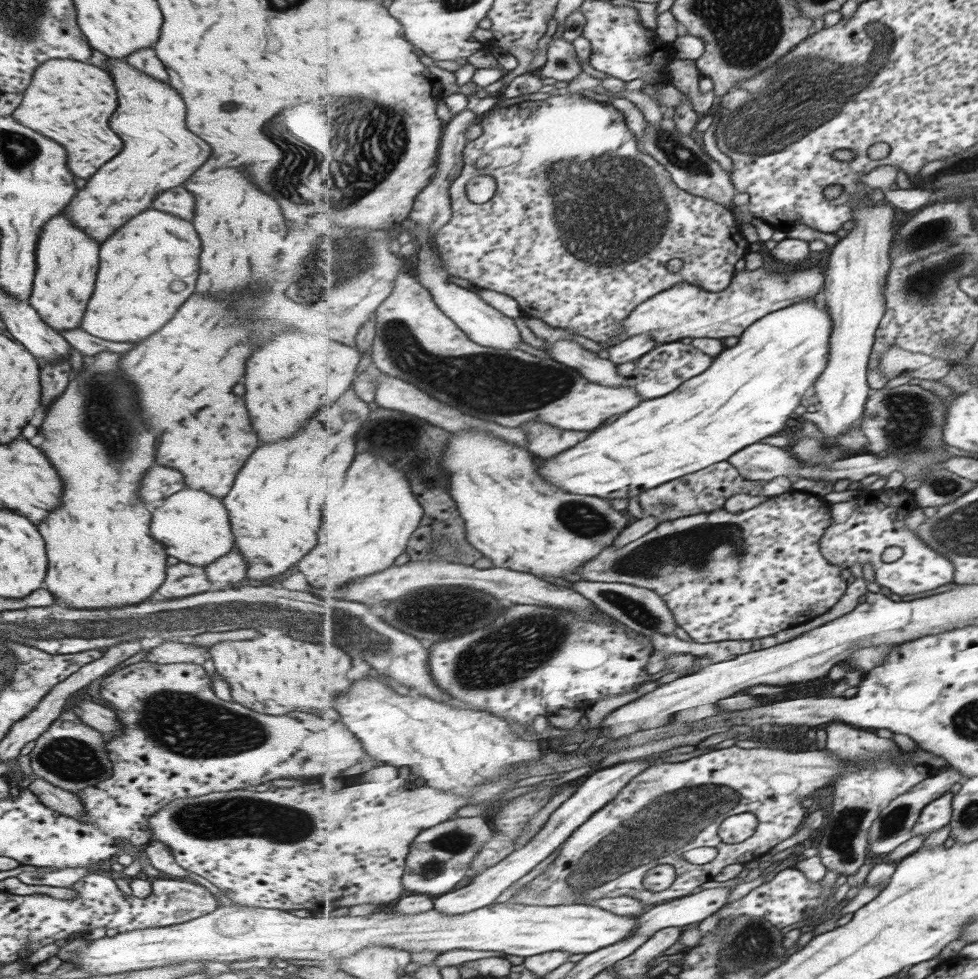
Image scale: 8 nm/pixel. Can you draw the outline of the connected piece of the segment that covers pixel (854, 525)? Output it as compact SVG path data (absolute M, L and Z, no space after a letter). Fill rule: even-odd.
M901 488L862 491L850 501L832 504L831 528L827 528L827 534L820 543L823 556L826 556L831 564L849 569L854 564L870 564L875 572L875 580L881 588L889 588L899 596L914 598L933 593L933 590L936 592L945 589L945 584L955 582L956 566L947 555L931 548L923 538L919 538L915 529L907 528L907 516L918 506L913 492ZM891 546L899 546L903 549L903 555L892 563L883 562L883 552Z

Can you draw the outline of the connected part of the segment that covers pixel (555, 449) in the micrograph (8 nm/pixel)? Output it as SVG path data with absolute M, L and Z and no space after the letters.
M529 422L523 424L523 430L529 436L529 448L541 458L555 458L557 454L577 446L579 442L587 440L591 432L575 432L555 428L545 422Z

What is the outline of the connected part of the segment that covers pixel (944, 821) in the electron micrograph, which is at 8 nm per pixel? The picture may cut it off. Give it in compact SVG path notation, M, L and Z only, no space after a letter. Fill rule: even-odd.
M949 791L925 806L913 834L929 835L950 824L953 818L954 794Z

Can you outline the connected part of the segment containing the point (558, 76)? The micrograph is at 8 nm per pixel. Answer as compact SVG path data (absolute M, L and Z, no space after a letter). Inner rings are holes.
M555 36L548 43L548 59L540 70L546 81L562 80L570 83L586 70L579 60L575 45L565 37Z

